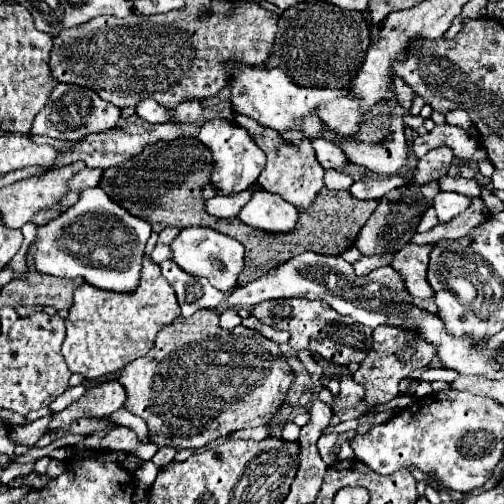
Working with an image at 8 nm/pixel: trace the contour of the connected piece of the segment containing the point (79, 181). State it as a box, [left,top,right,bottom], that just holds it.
[67,168,103,192]

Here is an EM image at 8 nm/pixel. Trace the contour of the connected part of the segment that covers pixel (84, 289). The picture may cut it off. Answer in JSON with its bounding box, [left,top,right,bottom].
[63,258,181,380]

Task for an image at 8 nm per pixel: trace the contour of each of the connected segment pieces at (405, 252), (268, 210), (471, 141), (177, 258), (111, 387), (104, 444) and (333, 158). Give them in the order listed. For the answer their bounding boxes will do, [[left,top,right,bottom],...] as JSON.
[[391,244,435,300],[239,190,299,234],[411,124,489,162],[171,228,243,292],[45,380,125,432],[101,426,141,452],[313,138,349,170]]

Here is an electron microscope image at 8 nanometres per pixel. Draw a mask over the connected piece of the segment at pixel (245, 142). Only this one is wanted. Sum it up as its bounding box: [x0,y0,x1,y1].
[197,120,265,196]

